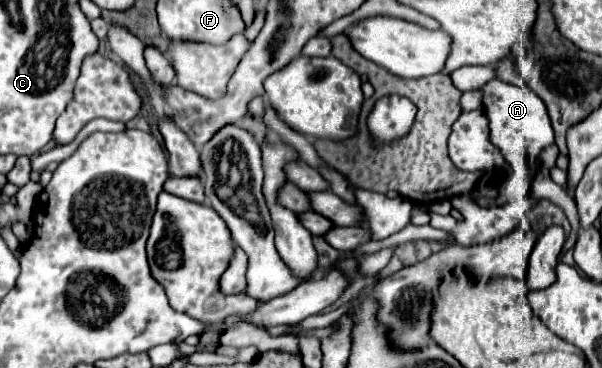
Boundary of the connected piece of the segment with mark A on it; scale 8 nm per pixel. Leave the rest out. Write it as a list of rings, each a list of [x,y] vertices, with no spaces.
[[[490,80],[484,88],[484,112],[490,120],[490,140],[494,142],[494,146],[498,146],[500,150],[524,150],[528,156],[538,156],[544,148],[554,144],[554,130],[550,126],[550,118],[546,112],[546,106],[542,102],[542,98],[538,98],[538,94],[534,94],[534,90],[530,90],[528,86],[516,86],[510,82],[502,82],[502,80]]]

